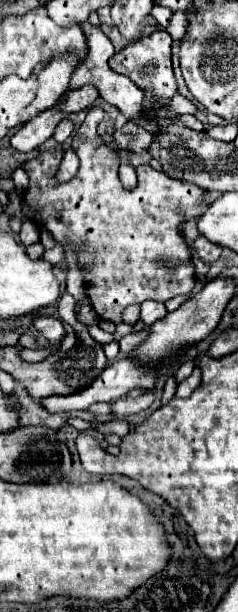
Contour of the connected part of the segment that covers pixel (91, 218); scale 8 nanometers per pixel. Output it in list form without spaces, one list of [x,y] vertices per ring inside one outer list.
[[[91,108],[87,120],[79,126],[75,134],[77,142],[77,156],[81,160],[81,168],[77,176],[69,182],[57,182],[55,174],[61,164],[63,148],[41,152],[37,158],[29,160],[23,168],[29,176],[29,188],[23,192],[23,204],[35,212],[35,220],[51,232],[51,236],[63,246],[83,246],[77,254],[79,268],[87,270],[83,276],[85,292],[93,310],[99,314],[101,320],[111,320],[115,324],[121,322],[121,312],[129,304],[141,304],[145,300],[167,302],[179,294],[189,294],[191,276],[195,280],[195,268],[191,268],[191,248],[183,238],[179,224],[199,218],[205,212],[209,202],[205,200],[205,190],[199,186],[169,178],[165,172],[157,172],[151,166],[139,166],[139,182],[133,190],[123,188],[117,170],[119,170],[119,154],[101,140],[97,134],[97,124],[103,118],[101,108]]]

